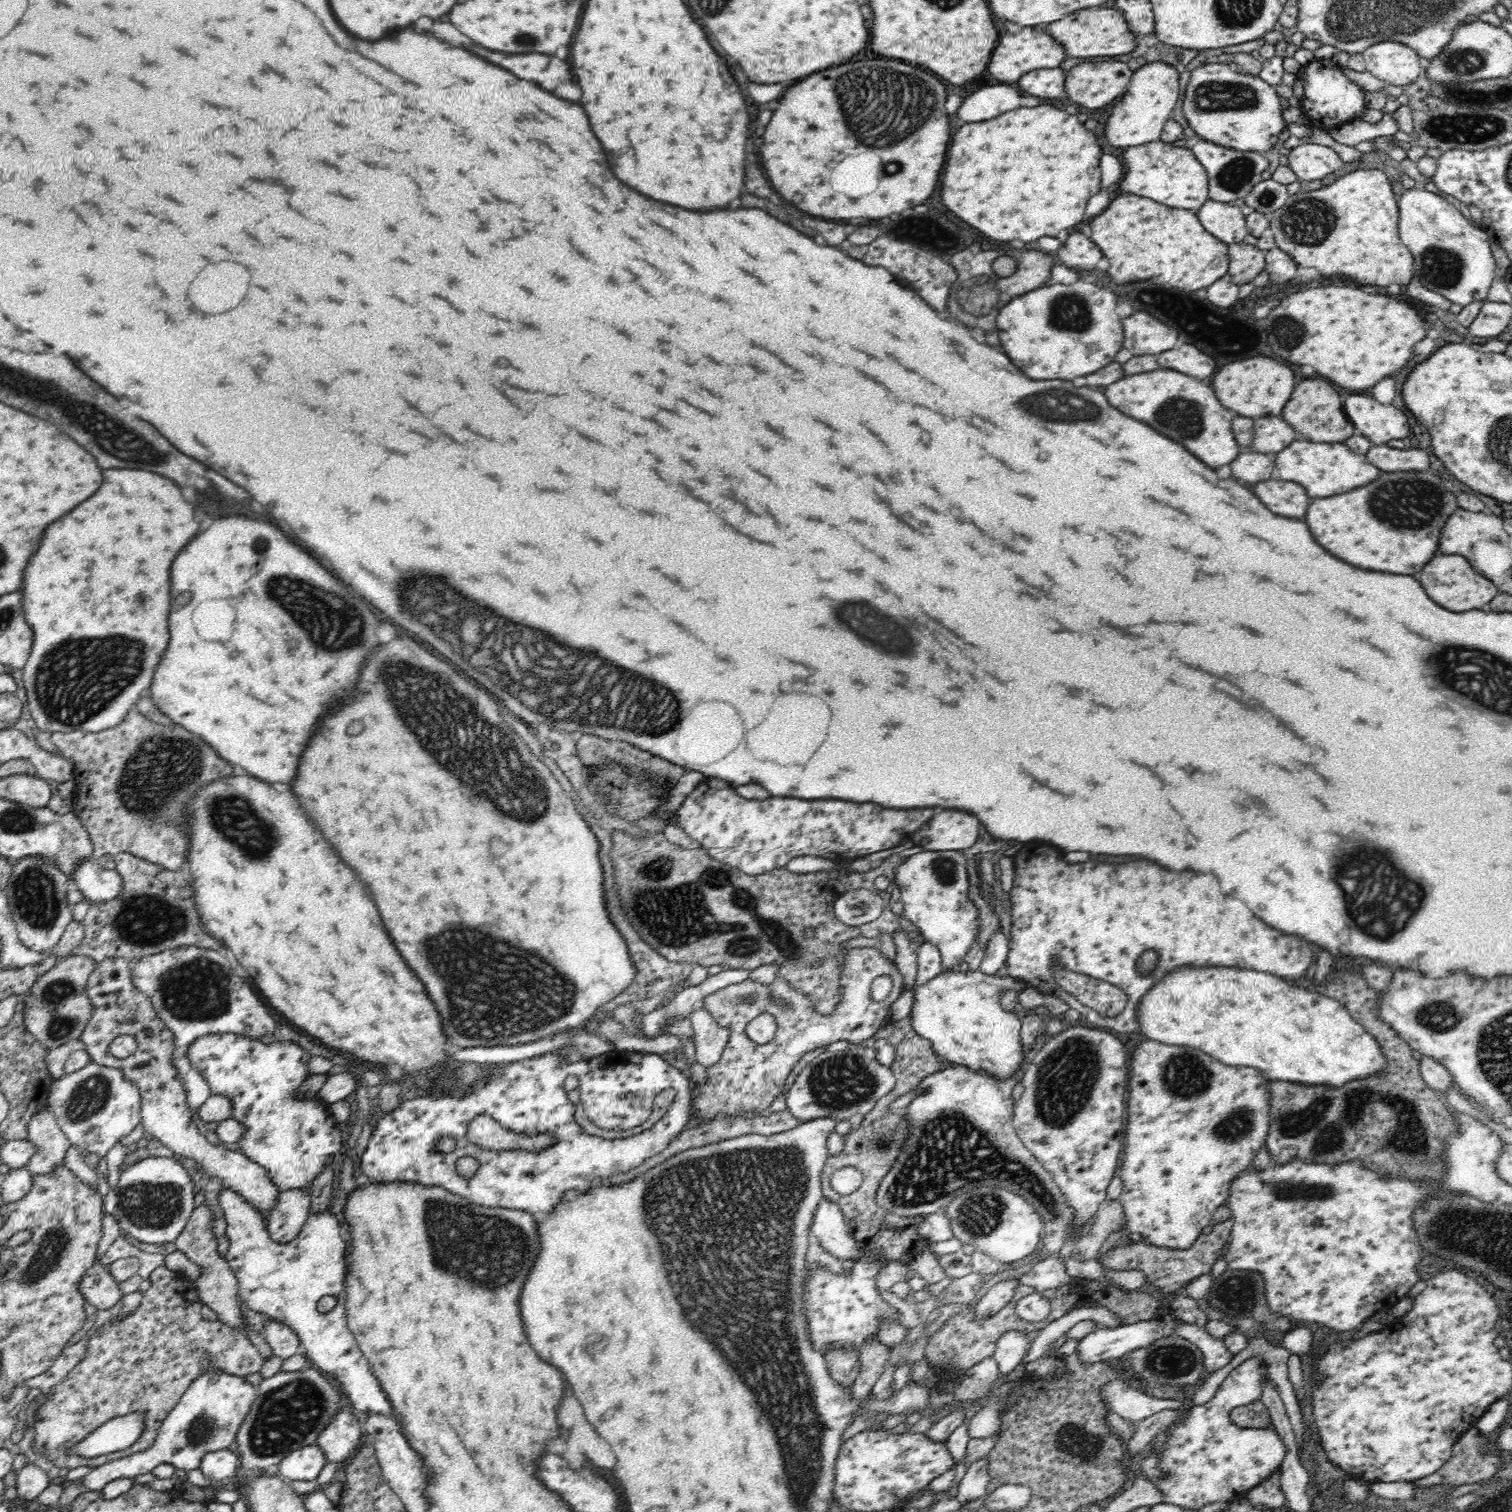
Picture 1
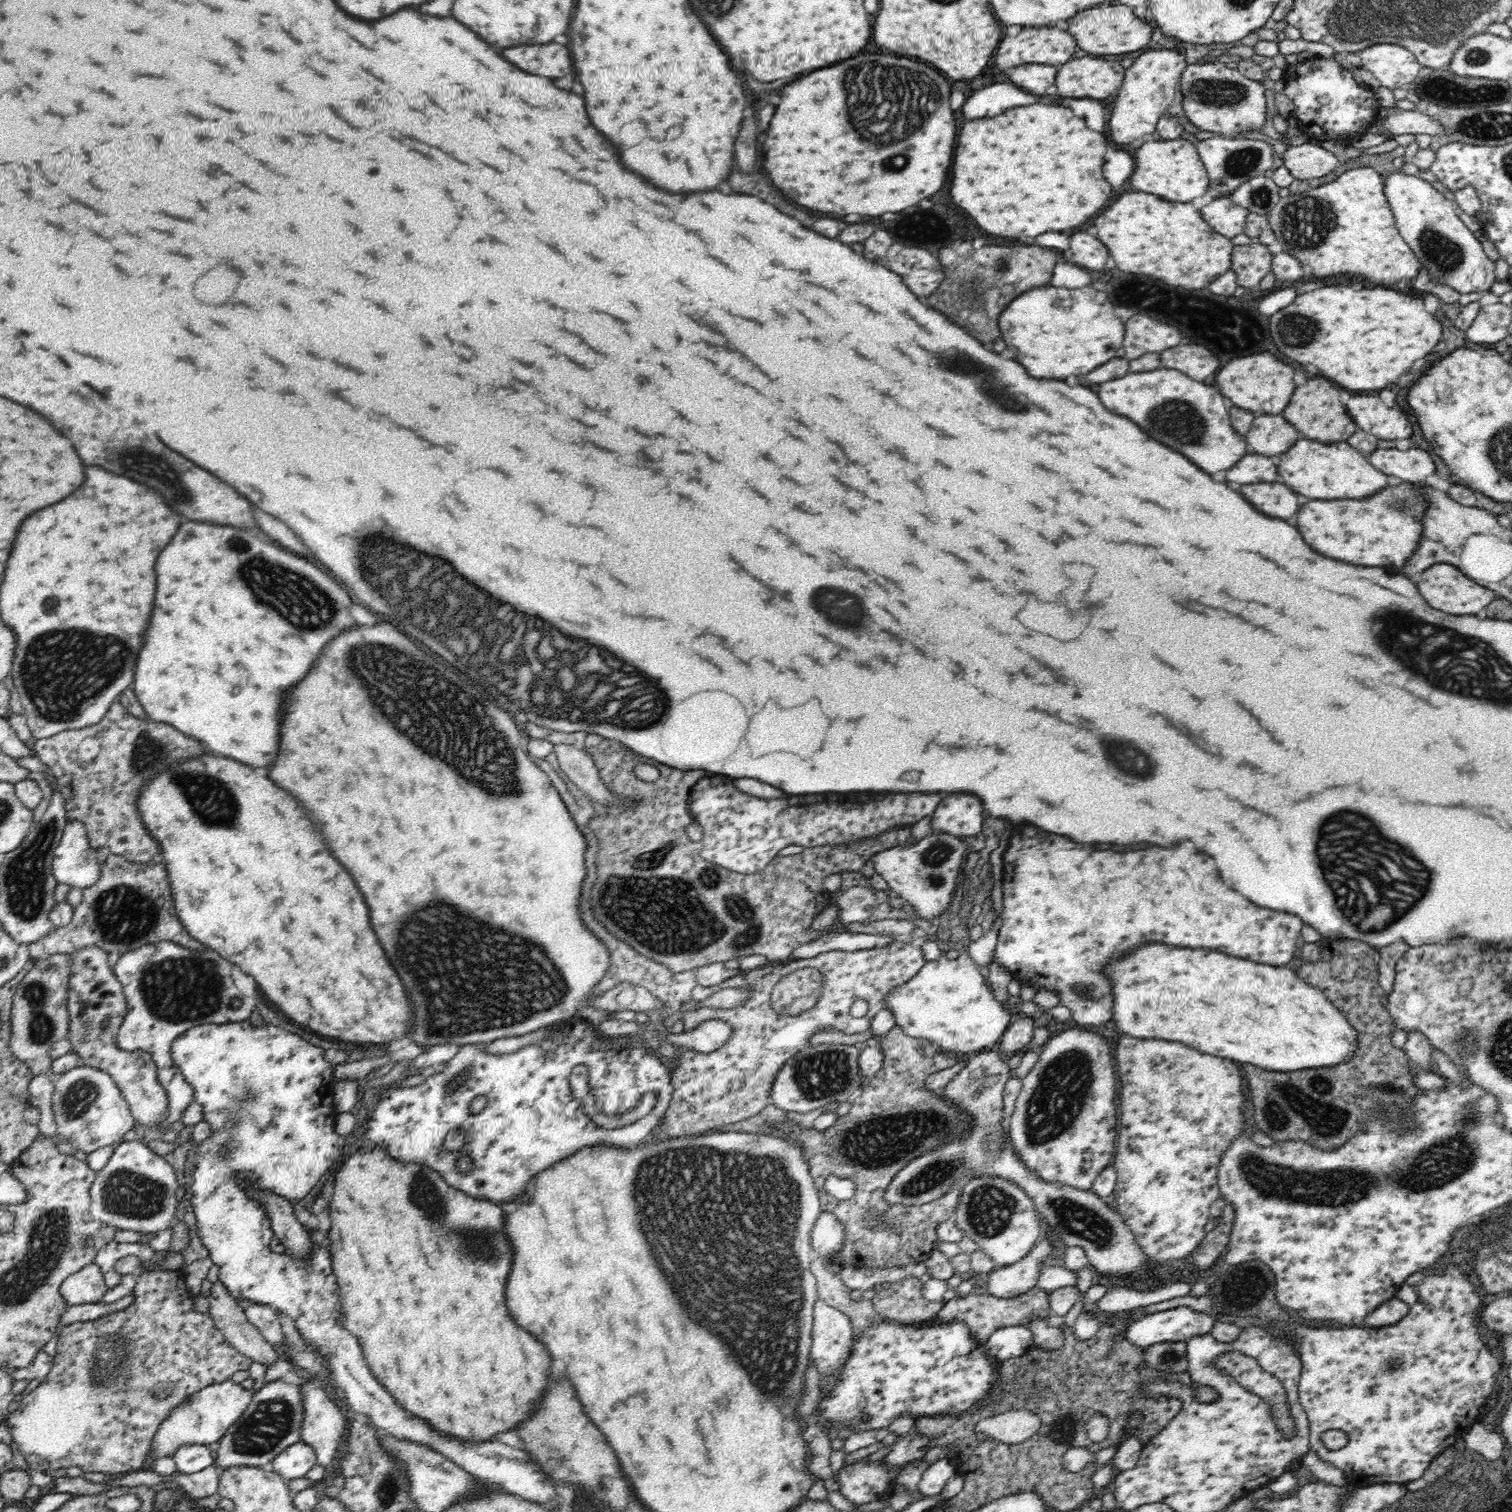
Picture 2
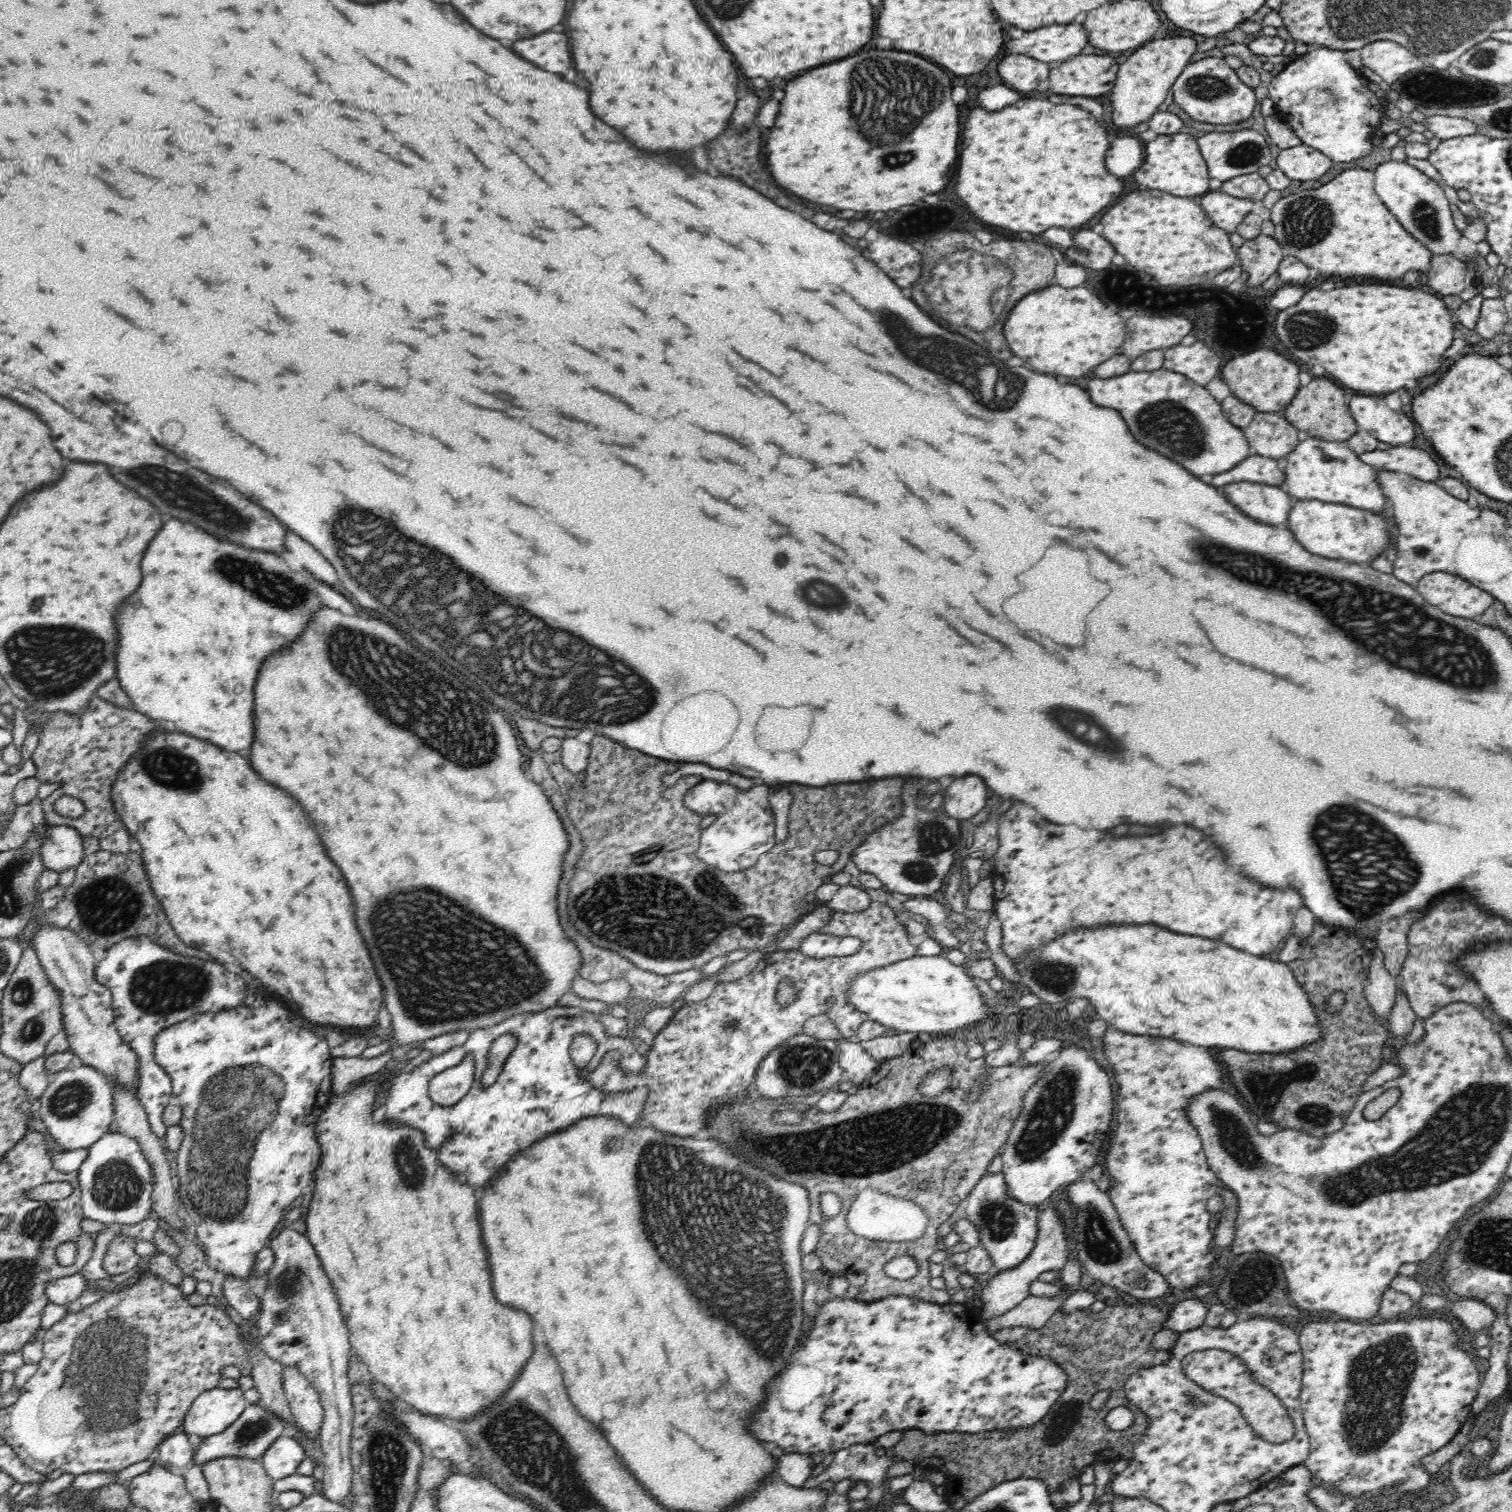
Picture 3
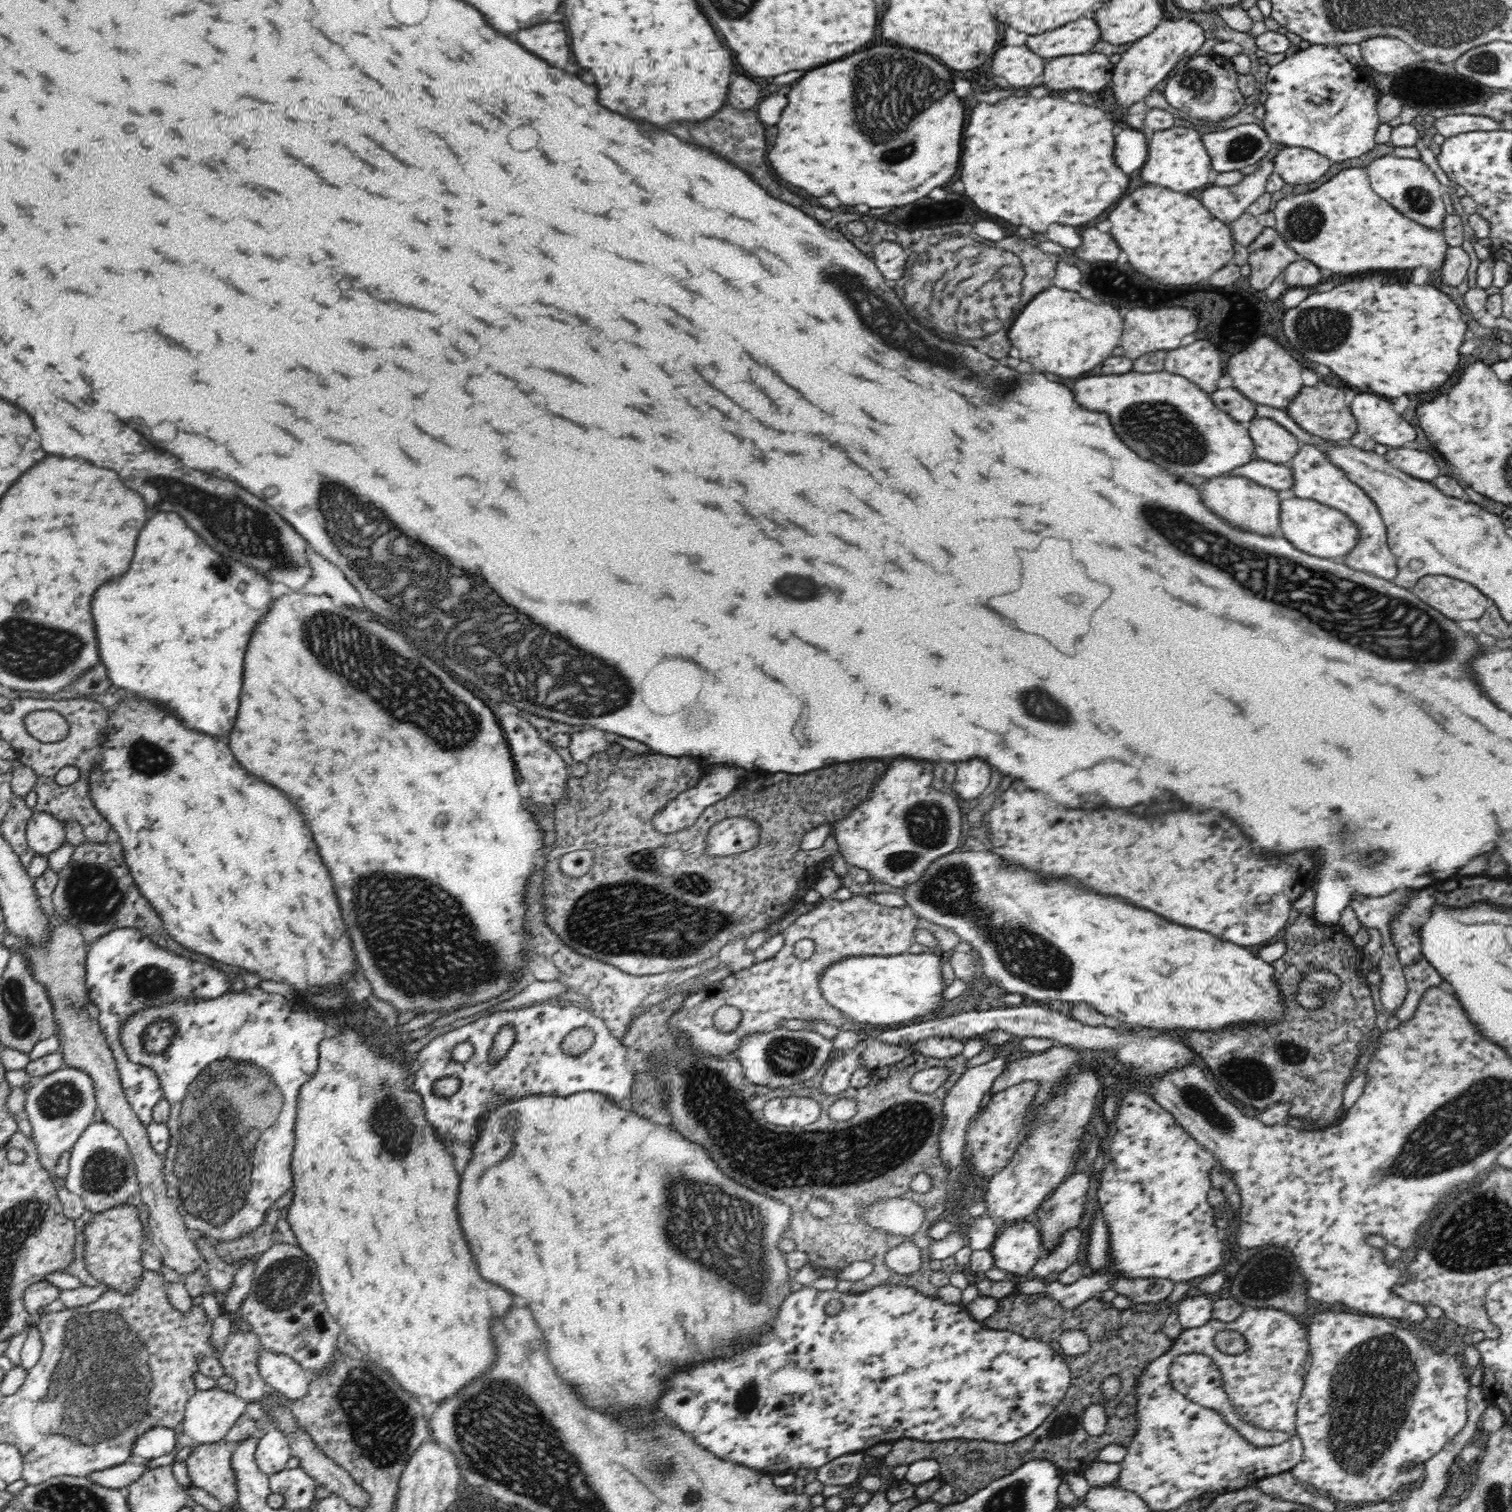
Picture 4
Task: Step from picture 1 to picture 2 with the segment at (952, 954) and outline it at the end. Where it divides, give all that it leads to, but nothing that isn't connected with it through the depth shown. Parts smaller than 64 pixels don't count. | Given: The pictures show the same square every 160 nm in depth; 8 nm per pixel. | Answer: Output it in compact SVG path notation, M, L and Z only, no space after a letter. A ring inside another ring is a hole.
M932 830L931 834L925 835L920 841L911 835L909 840L900 845L882 849L870 861L873 862L875 872L886 880L889 889L907 901L909 909L914 911L914 918L932 929L937 917L952 902L954 888L962 874L960 864L966 854L965 847L966 842L960 836Z

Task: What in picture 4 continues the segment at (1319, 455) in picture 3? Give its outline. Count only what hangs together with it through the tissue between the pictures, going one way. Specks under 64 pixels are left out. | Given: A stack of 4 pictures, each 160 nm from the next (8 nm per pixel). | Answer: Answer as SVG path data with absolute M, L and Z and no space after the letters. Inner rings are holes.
M1310 444L1300 446L1298 454L1292 457L1288 465L1291 468L1294 479L1294 484L1291 488L1292 492L1298 498L1315 500L1320 504L1335 508L1340 513L1348 516L1350 521L1354 523L1356 534L1360 534L1360 542L1352 548L1350 554L1340 558L1348 568L1360 570L1360 572L1368 572L1368 574L1374 574L1374 576L1384 578L1384 580L1392 580L1396 576L1394 556L1392 556L1392 552L1388 548L1386 527L1374 501L1368 497L1363 488L1348 480L1342 469L1332 465L1332 463L1328 464L1324 460L1324 455L1322 456L1322 453L1318 452L1318 448L1310 446Z

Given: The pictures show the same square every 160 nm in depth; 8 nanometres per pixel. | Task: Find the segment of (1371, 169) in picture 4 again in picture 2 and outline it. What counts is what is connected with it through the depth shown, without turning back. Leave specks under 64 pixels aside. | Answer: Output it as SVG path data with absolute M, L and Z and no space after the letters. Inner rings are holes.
M1402 169L1394 170L1384 178L1384 192L1402 238L1416 252L1418 260L1422 260L1422 266L1439 282L1446 282L1461 294L1468 294L1488 290L1497 281L1495 262L1486 257L1481 242L1460 220L1454 200L1446 199L1431 182Z

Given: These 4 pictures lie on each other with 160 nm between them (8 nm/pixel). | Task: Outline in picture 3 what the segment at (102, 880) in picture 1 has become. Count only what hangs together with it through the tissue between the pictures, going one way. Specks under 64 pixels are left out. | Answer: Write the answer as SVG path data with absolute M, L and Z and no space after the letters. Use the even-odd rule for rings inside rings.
M47 826L42 833L41 860L43 866L53 871L68 870L80 864L84 856L82 835L68 826Z

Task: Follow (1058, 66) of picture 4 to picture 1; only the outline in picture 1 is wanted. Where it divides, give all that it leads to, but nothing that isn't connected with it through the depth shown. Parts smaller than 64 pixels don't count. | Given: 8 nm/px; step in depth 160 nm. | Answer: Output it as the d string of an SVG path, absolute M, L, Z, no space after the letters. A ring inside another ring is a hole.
M1082 62L1066 76L1066 92L1080 106L1102 108L1121 98L1132 74L1124 62Z

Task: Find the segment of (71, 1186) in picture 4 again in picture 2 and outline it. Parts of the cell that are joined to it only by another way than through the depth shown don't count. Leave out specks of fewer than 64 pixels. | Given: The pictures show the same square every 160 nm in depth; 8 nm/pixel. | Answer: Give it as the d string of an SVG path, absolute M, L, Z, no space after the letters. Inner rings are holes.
M119 1141L104 1168L96 1171L88 1194L92 1219L142 1234L172 1226L176 1213L176 1172L162 1156L140 1141Z

